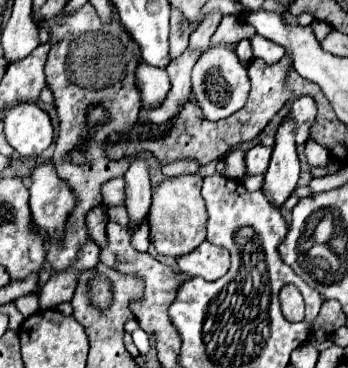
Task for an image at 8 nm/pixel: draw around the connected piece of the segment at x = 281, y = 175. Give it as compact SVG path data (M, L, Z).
M286 118L276 130L274 154L266 172L264 188L262 188L272 206L280 208L292 196L298 182L298 174L300 174L300 164L296 156L292 120Z

